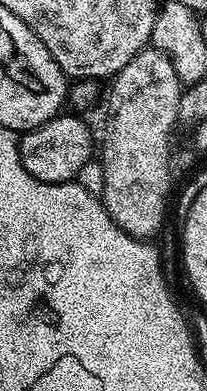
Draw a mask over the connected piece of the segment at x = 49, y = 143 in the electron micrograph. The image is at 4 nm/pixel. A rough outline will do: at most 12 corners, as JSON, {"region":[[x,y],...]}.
{"region":[[59,113],[21,132],[18,156],[40,181],[68,183],[95,158],[85,118]]}

